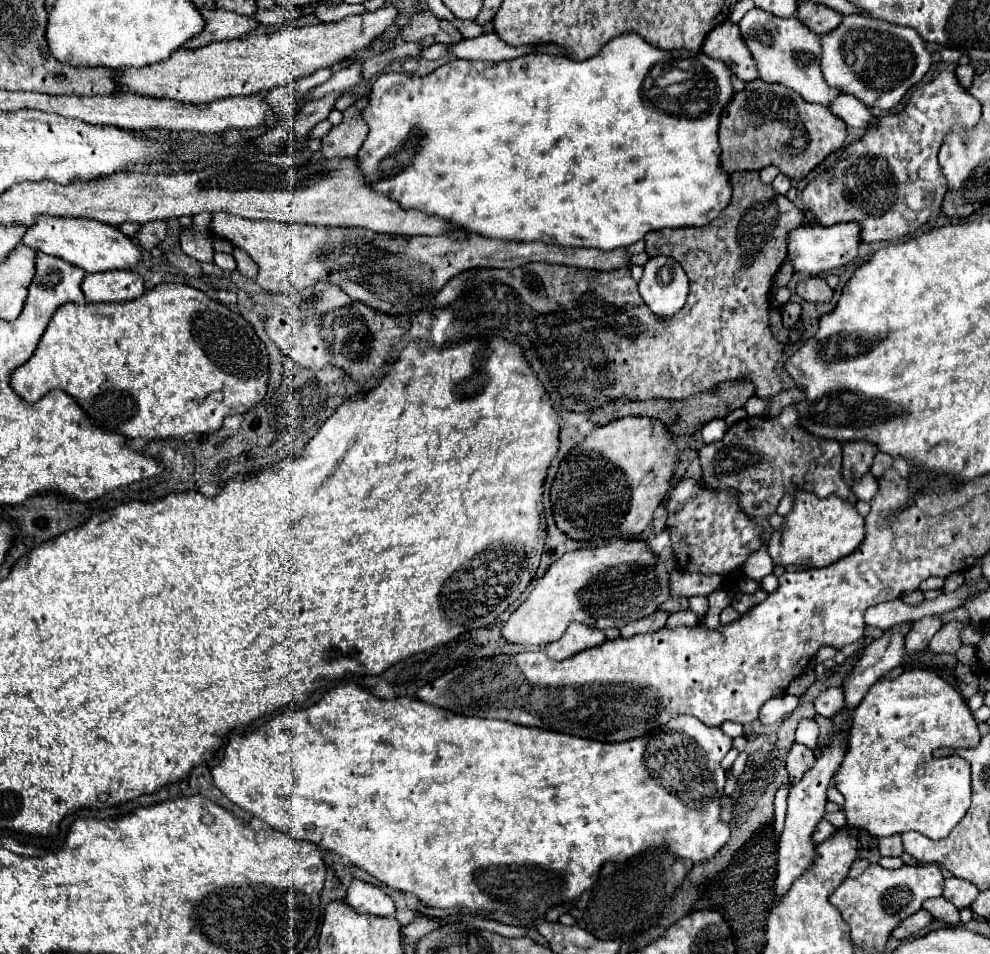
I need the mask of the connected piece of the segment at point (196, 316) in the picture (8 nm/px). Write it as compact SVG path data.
M175 282L161 283L161 285L145 291L141 297L131 299L127 303L85 303L85 305L65 303L65 305L61 305L55 311L55 315L51 317L51 321L49 321L49 325L47 325L33 357L11 375L11 385L13 385L15 393L23 395L25 401L39 401L49 391L61 389L61 391L69 393L71 397L75 397L79 401L79 405L87 411L87 415L97 425L101 425L109 431L123 433L129 439L137 439L137 437L145 437L145 439L167 439L167 437L181 439L189 433L203 435L203 433L219 431L225 417L245 415L251 407L255 407L263 399L263 395L267 393L267 381L269 381L269 355L267 355L267 349L265 349L263 341L255 335L253 325L247 323L243 315L231 311L227 305L207 297L203 291Z

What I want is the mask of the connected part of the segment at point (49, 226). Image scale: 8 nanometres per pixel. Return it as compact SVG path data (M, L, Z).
M41 215L35 219L31 227L27 227L21 241L27 247L33 247L35 251L65 259L67 263L77 265L87 273L101 273L101 271L111 271L111 269L133 269L141 261L139 247L127 235L95 219Z

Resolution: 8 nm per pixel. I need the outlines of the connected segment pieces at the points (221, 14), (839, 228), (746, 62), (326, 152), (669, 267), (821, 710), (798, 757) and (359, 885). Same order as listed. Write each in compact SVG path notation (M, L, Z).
M199 9L199 13L205 19L205 27L199 35L191 37L183 47L185 49L197 49L203 45L209 45L213 41L227 41L227 39L237 39L257 27L257 21L251 17L237 15L233 11L221 11L221 9Z
M855 221L849 223L837 223L831 227L823 225L807 225L797 227L789 237L789 261L793 263L797 273L823 273L831 271L835 267L841 267L849 261L853 261L859 253L861 245L861 225Z
M725 21L707 35L707 39L703 41L703 53L727 61L733 73L743 81L755 81L759 77L757 63L747 49L743 35L739 33L739 25L731 21Z
M349 107L343 111L343 121L339 125L335 125L325 137L323 137L323 157L331 159L331 157L351 157L357 155L357 151L361 149L369 127L361 117L361 109Z
M651 257L639 281L639 293L655 315L673 317L685 305L689 293L687 275L671 257Z
M829 687L815 699L815 711L823 717L833 717L843 707L843 693L839 687Z
M795 743L787 757L787 771L789 771L791 781L799 781L811 769L813 763L815 763L815 753L807 749L805 745Z
M353 881L347 891L345 901L359 913L369 913L369 915L377 915L377 917L395 915L393 899L377 885L371 885L365 881Z

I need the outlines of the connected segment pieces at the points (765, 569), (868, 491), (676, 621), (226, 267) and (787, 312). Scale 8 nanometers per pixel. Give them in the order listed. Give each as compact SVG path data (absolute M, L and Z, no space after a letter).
M759 549L753 553L753 557L749 557L749 561L743 565L743 573L751 579L755 579L757 583L761 583L761 579L769 573L773 573L773 561L771 557L767 557L767 551Z
M865 473L861 479L855 479L849 487L851 487L853 495L861 501L871 501L877 493L877 481L871 473Z
M685 609L685 611L677 611L673 613L669 619L667 619L667 627L679 627L679 625L685 625L685 627L693 627L699 623L699 617L691 611L691 609Z
M217 251L217 253L213 255L213 261L215 261L215 265L221 267L223 271L235 271L235 267L237 267L231 253L221 253L221 251Z
M787 303L787 305L783 307L783 323L785 323L787 327L795 327L797 321L799 321L799 317L801 317L801 305L797 305L797 303Z

